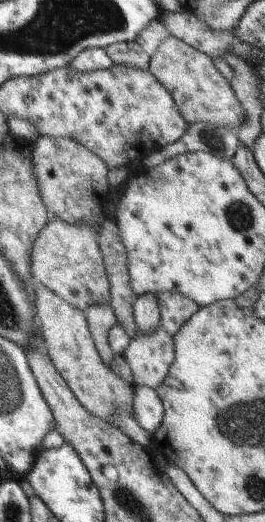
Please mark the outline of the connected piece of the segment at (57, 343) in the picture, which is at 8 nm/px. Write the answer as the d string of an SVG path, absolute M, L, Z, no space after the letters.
M35 282L33 287L44 349L61 376L67 381L77 400L90 413L113 424L133 441L147 446L151 433L136 420L135 408L133 408L136 384L130 386L104 363L81 309L75 308L43 283Z

